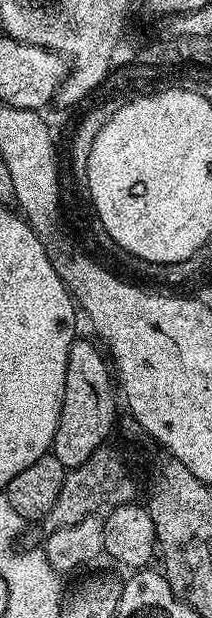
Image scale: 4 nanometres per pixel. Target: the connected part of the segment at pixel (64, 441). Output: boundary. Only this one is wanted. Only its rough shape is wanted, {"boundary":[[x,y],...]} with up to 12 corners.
{"boundary":[[68,347],[52,446],[67,471],[109,442],[119,416],[103,350]]}

